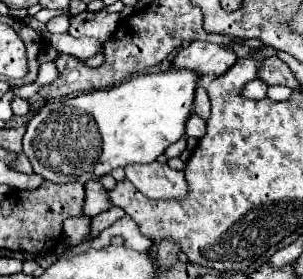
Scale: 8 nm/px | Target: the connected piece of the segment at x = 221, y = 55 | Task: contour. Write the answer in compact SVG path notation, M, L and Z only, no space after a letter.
M191 42L189 46L179 50L173 68L191 68L199 72L199 76L221 76L235 64L235 60L237 56L231 48L223 48L211 42Z

